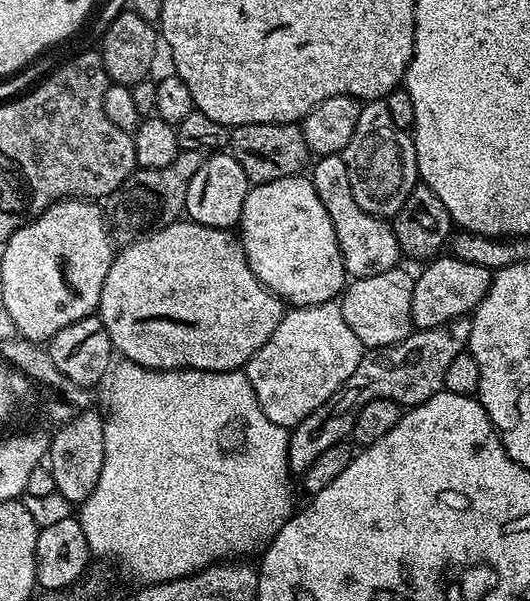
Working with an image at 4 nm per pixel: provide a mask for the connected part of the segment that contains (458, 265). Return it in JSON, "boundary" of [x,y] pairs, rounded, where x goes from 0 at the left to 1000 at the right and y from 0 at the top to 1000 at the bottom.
{"boundary":[[[857,428],[836,429],[815,429],[800,443],[808,444],[783,458],[779,539],[785,546],[832,544],[857,531],[887,526],[909,506],[921,481],[926,479],[928,453],[919,446],[908,441],[885,441]]]}

